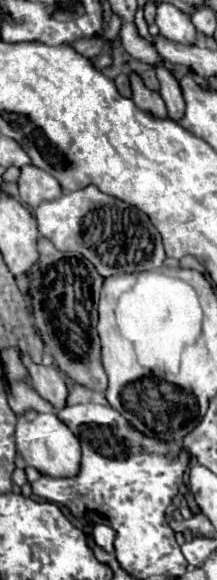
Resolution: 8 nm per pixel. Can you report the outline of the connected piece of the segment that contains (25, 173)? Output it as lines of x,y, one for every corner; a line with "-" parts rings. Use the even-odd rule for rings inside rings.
32,164
20,168
18,192
20,192
20,200
30,204
32,208
36,208
44,200
54,200
62,196
62,188
56,182
56,178

